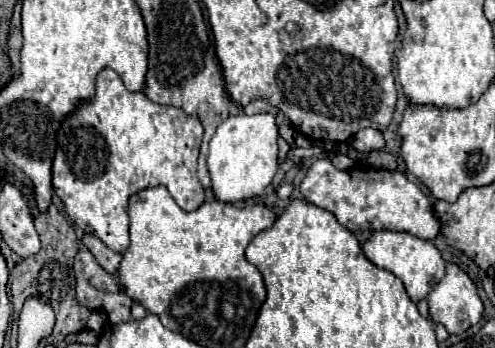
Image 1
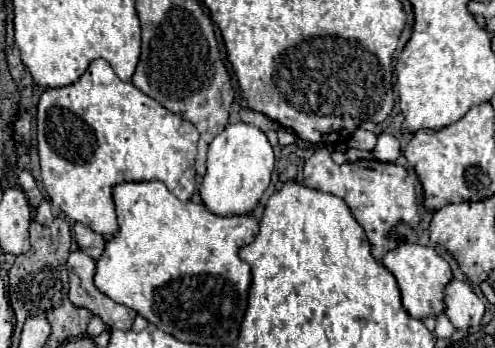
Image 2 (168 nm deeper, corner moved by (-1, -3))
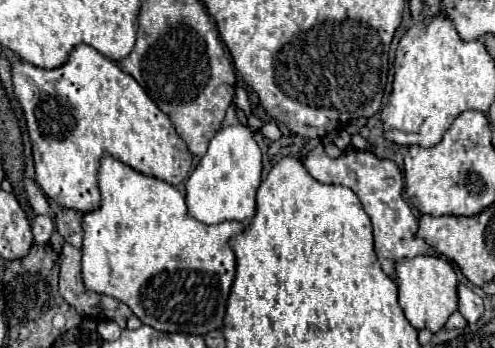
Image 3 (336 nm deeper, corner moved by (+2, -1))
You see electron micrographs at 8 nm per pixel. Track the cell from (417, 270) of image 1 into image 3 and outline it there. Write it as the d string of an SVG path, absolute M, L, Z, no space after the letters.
M417 256L413 260L401 260L397 264L397 286L399 304L415 330L429 328L431 332L441 332L449 316L457 310L457 276L445 258Z

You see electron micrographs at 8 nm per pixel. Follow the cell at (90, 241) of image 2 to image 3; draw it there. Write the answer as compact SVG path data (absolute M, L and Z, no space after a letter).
M63 208L57 212L55 222L59 226L59 234L65 238L65 242L71 242L73 246L81 248L83 232L81 232L81 214L77 210Z

